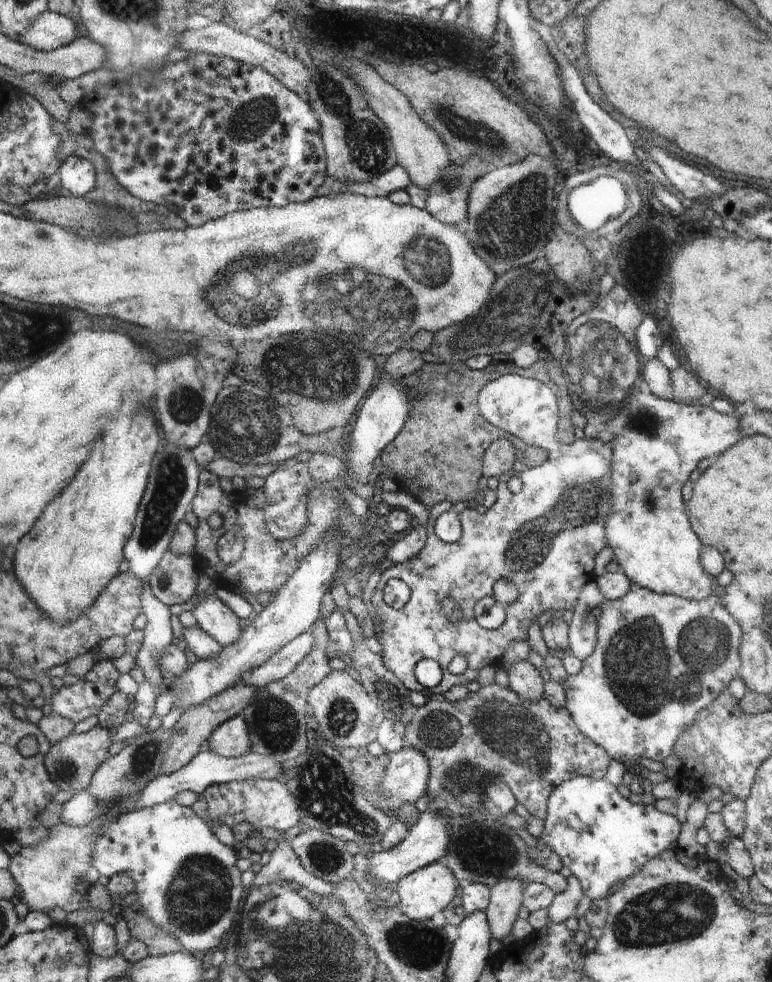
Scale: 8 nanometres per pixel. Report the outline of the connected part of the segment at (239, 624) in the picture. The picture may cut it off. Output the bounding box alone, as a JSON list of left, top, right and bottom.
[193,593,244,646]

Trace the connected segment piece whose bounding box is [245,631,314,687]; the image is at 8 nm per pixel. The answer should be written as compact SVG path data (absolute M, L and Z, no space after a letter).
M312 631L303 633L286 646L280 648L266 663L255 668L245 677L247 684L254 687L266 686L269 682L280 680L296 669L313 649Z

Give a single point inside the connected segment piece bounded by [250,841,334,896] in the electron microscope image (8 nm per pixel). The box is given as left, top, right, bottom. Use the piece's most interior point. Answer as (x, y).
(284, 866)

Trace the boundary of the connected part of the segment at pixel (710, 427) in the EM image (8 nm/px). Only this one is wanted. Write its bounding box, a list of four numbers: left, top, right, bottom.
[606,392,747,600]

